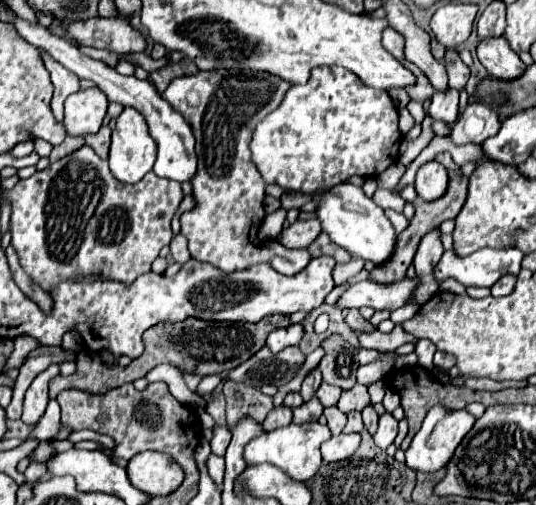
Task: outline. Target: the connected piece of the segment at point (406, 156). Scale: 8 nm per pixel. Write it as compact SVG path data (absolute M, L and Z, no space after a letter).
M426 115L422 122L421 135L414 141L406 138L401 140L398 160L403 163L403 165L408 166L434 137L431 122L433 122L433 120Z

